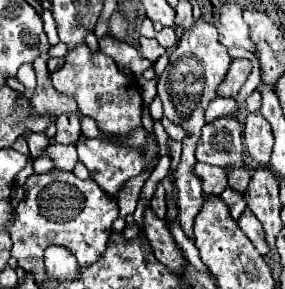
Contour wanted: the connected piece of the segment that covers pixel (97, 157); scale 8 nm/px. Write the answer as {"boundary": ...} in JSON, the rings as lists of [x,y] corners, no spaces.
{"boundary":[[[147,137],[147,155],[141,155],[139,149],[135,147],[119,147],[117,143],[111,143],[111,141],[103,141],[103,139],[87,139],[83,143],[77,145],[77,151],[79,151],[79,161],[89,169],[89,175],[91,179],[109,195],[115,195],[123,183],[139,173],[143,173],[147,169],[147,165],[151,163],[151,159],[155,157],[155,151],[157,151],[157,143],[155,143],[155,137]]]}

